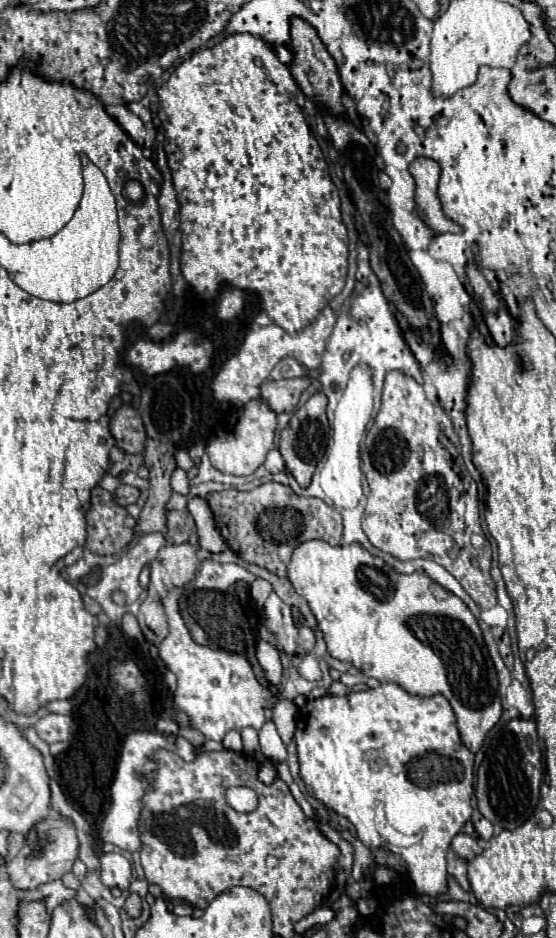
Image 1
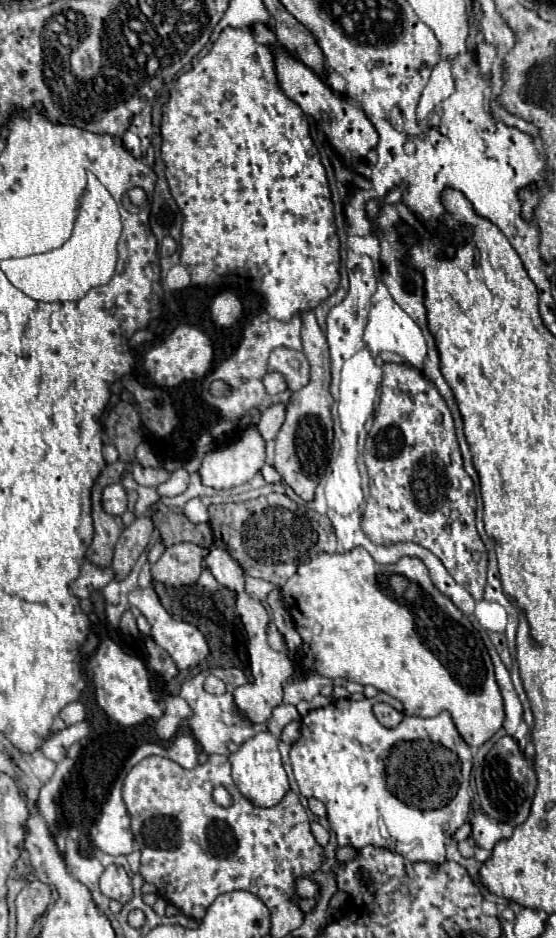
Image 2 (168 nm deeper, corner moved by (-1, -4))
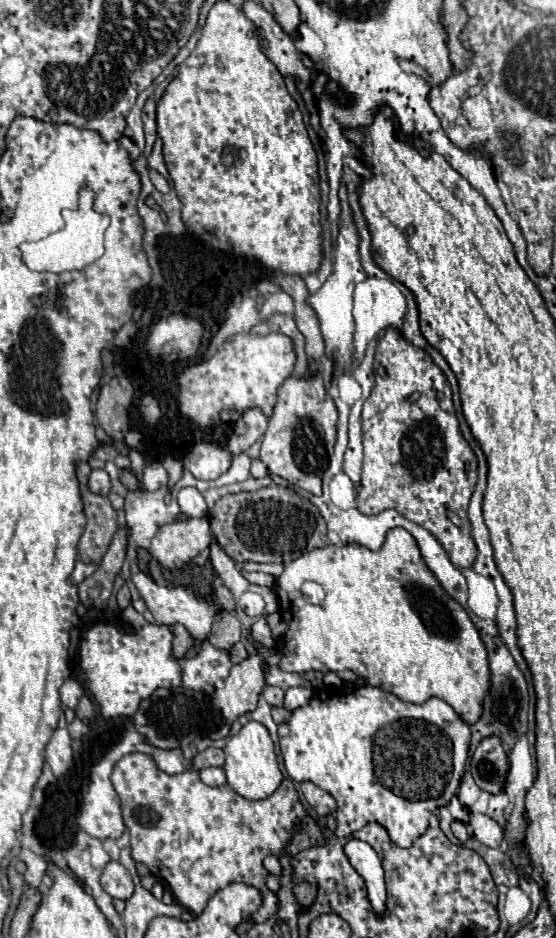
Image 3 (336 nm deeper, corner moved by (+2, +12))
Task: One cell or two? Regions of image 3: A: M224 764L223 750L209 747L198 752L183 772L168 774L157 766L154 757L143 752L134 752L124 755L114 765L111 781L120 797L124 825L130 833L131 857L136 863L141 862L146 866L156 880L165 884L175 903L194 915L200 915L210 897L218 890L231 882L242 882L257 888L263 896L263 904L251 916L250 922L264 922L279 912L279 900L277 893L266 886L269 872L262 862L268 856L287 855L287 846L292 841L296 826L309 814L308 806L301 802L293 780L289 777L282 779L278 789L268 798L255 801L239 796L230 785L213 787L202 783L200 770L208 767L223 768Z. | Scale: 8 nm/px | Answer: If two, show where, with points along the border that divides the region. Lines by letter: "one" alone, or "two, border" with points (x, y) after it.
A: one

